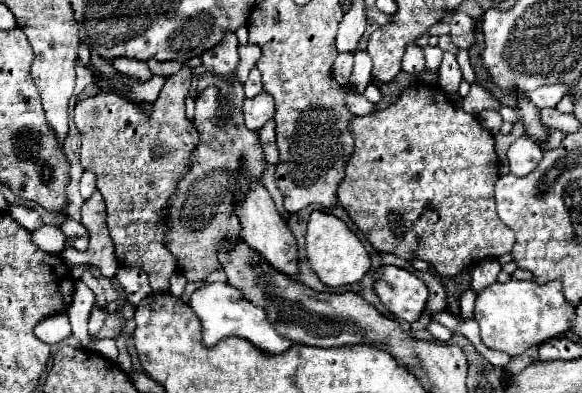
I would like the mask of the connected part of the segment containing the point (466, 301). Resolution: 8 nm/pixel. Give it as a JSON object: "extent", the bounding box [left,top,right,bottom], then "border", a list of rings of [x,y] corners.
{"extent":[461,290,477,318],"border":[[[467,290],[467,292],[461,296],[461,316],[463,316],[463,318],[475,318],[475,316],[473,316],[475,298],[477,298],[477,294],[475,294],[473,290]]]}

